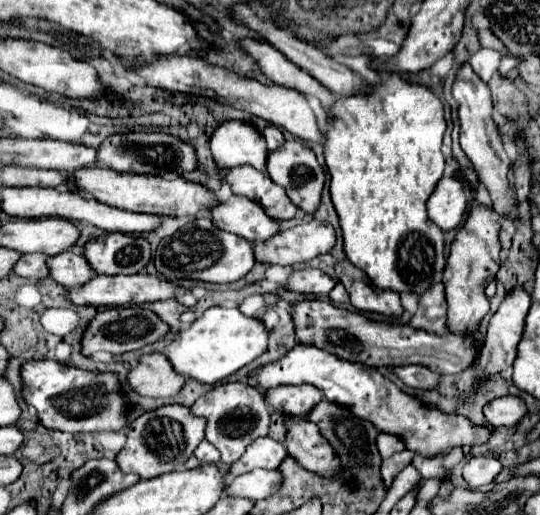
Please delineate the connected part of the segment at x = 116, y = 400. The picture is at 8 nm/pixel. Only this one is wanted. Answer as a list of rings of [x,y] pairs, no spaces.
[[[43,359],[25,363],[21,377],[25,385],[25,401],[37,409],[39,421],[47,429],[65,433],[99,433],[119,431],[129,421],[129,403],[119,387],[119,381],[111,373],[83,371]]]

